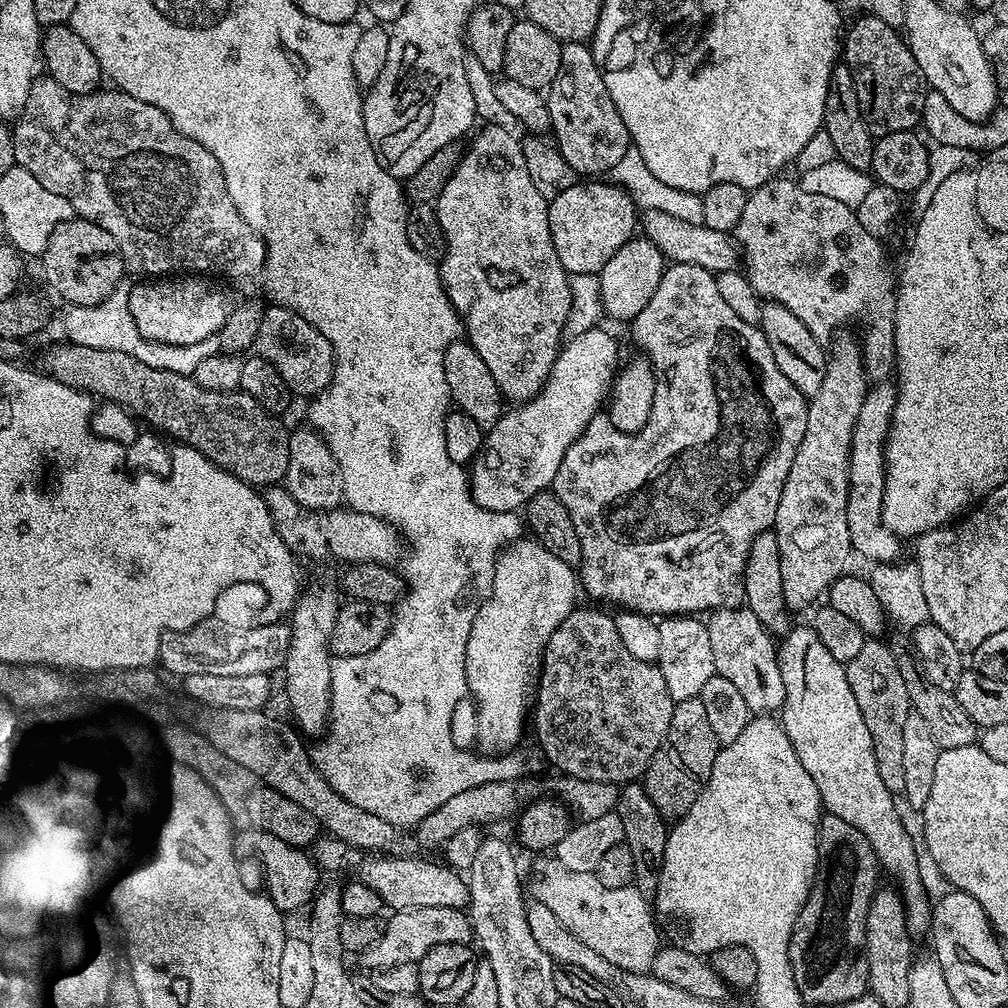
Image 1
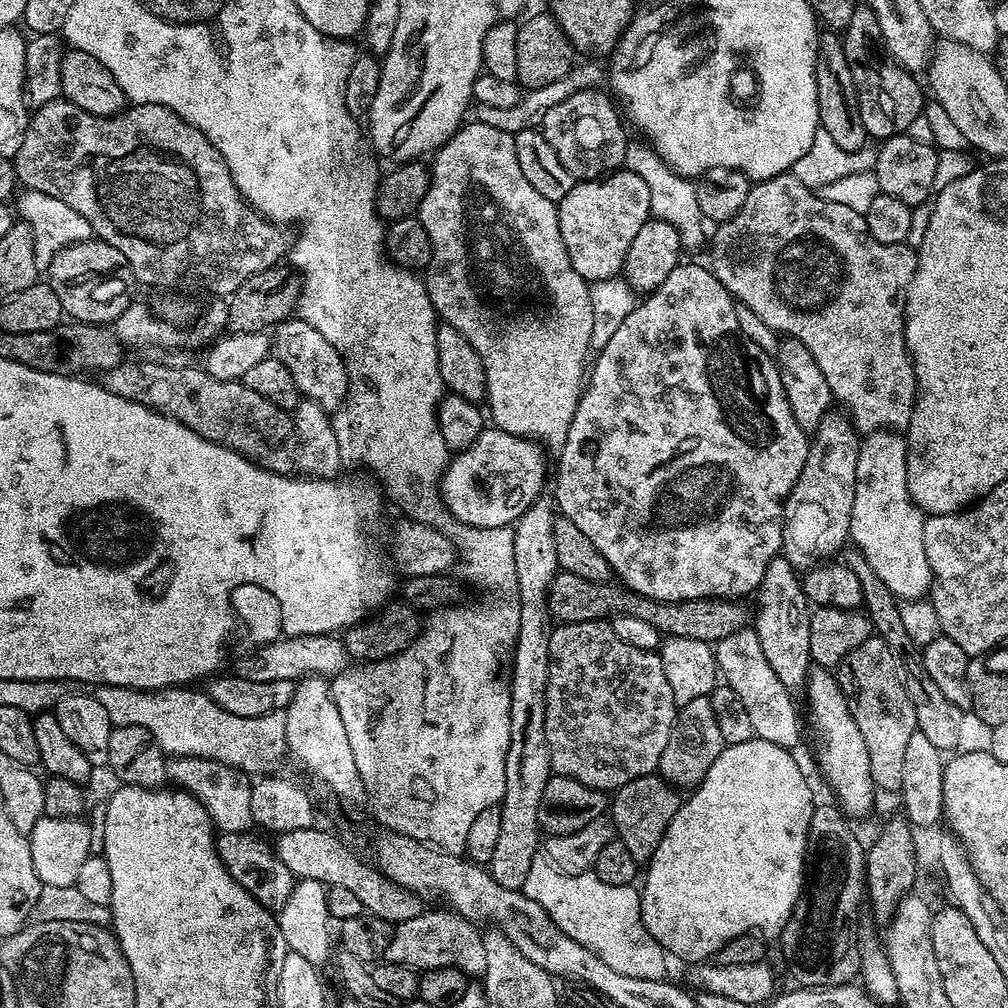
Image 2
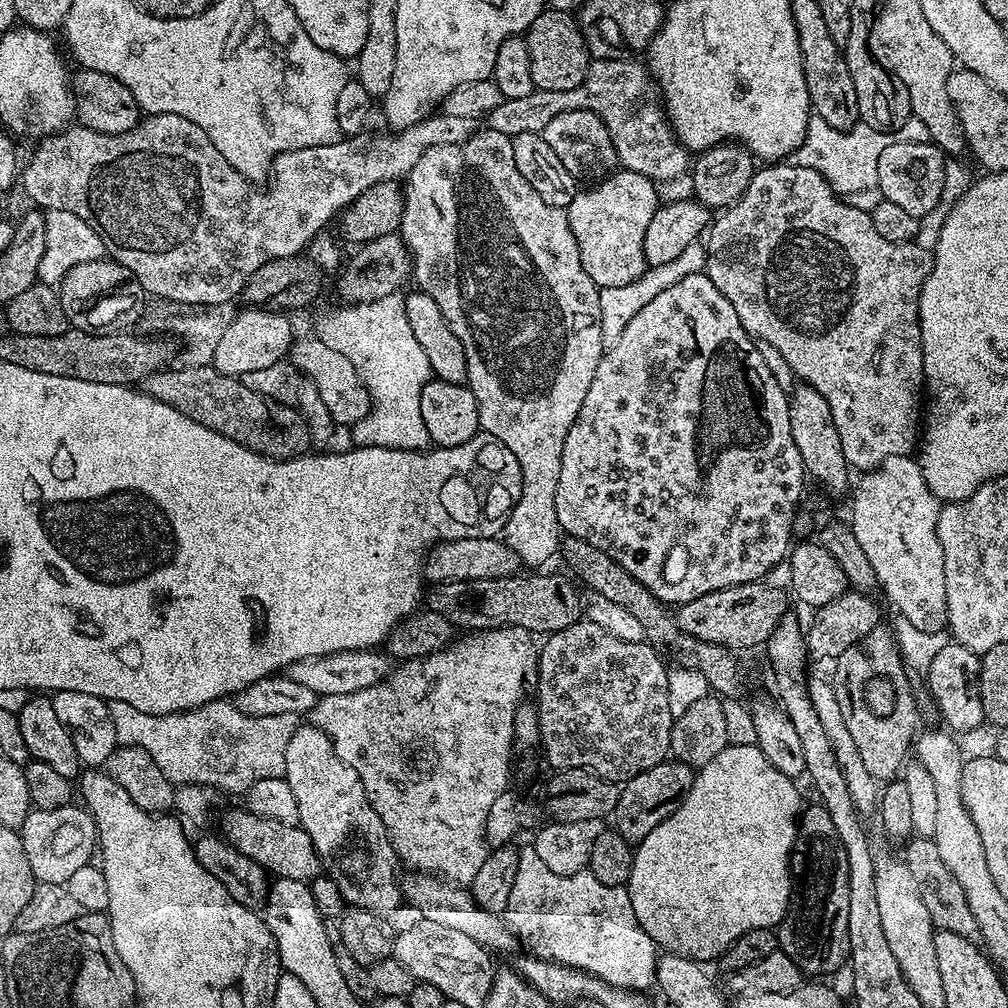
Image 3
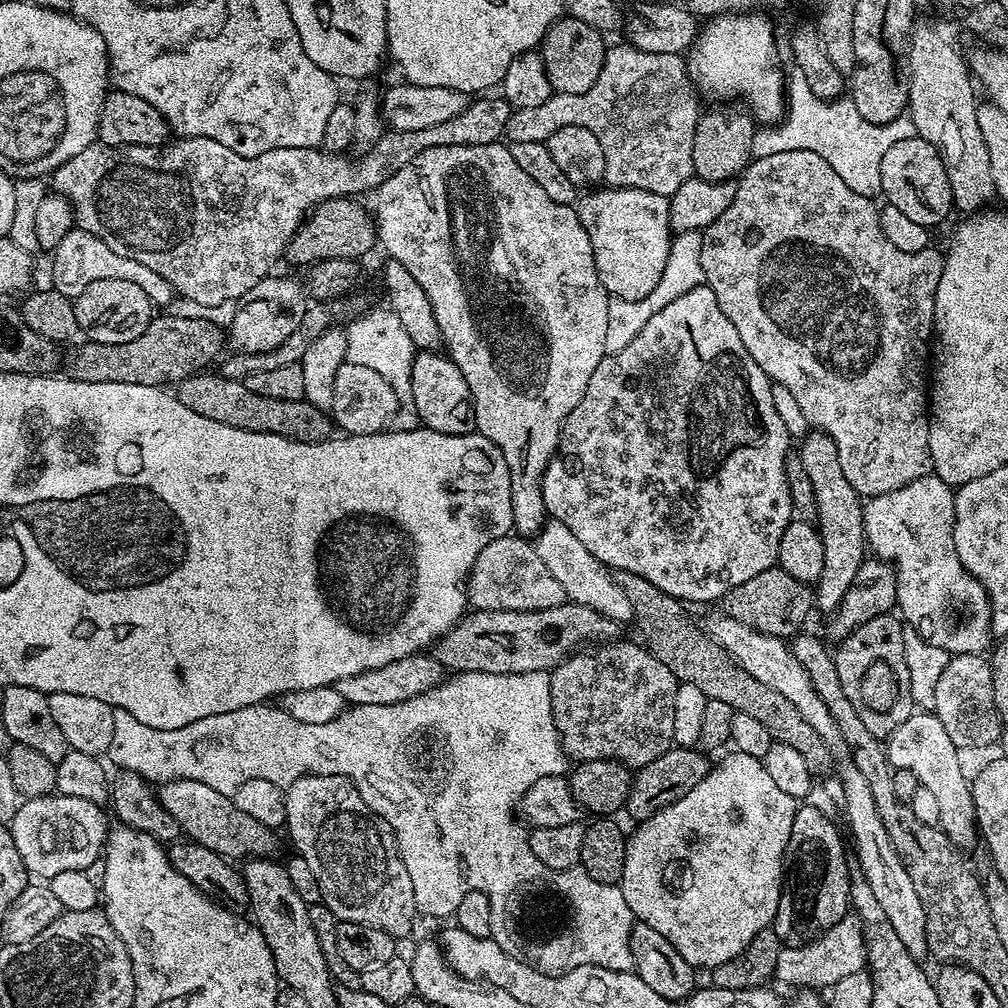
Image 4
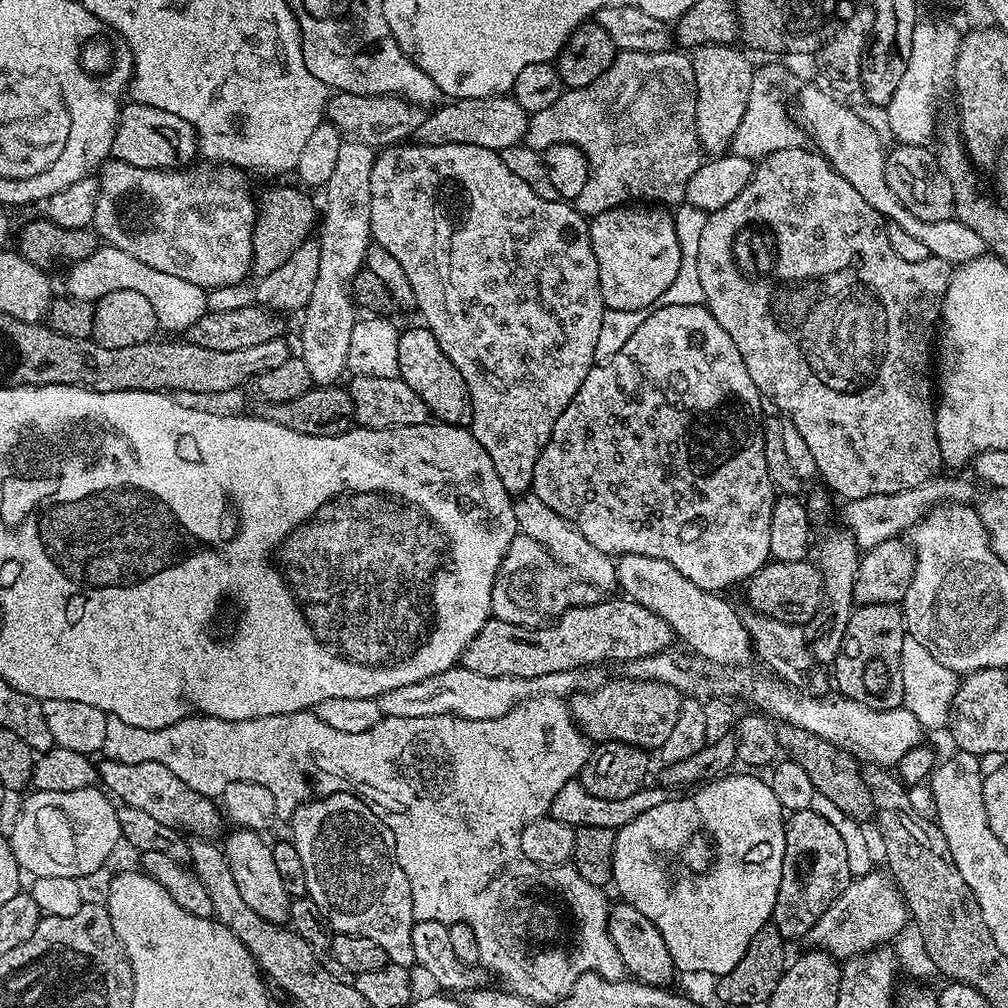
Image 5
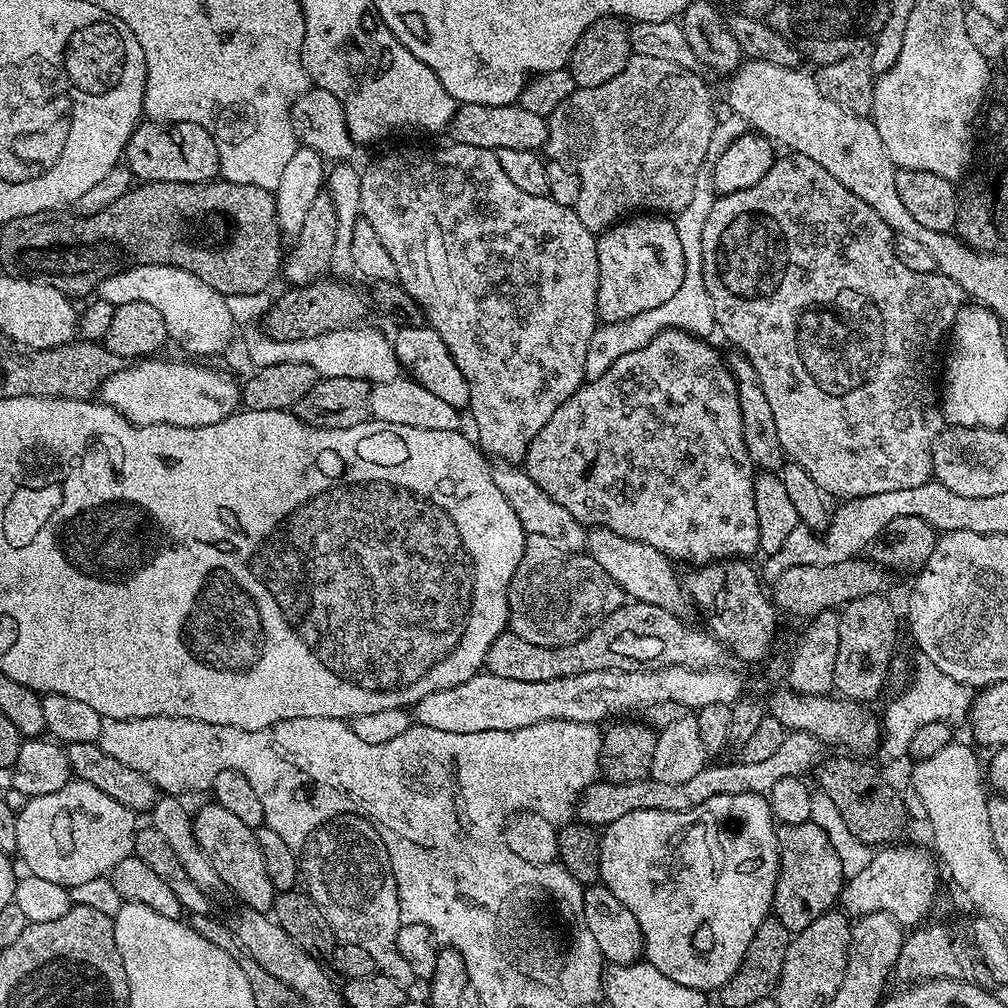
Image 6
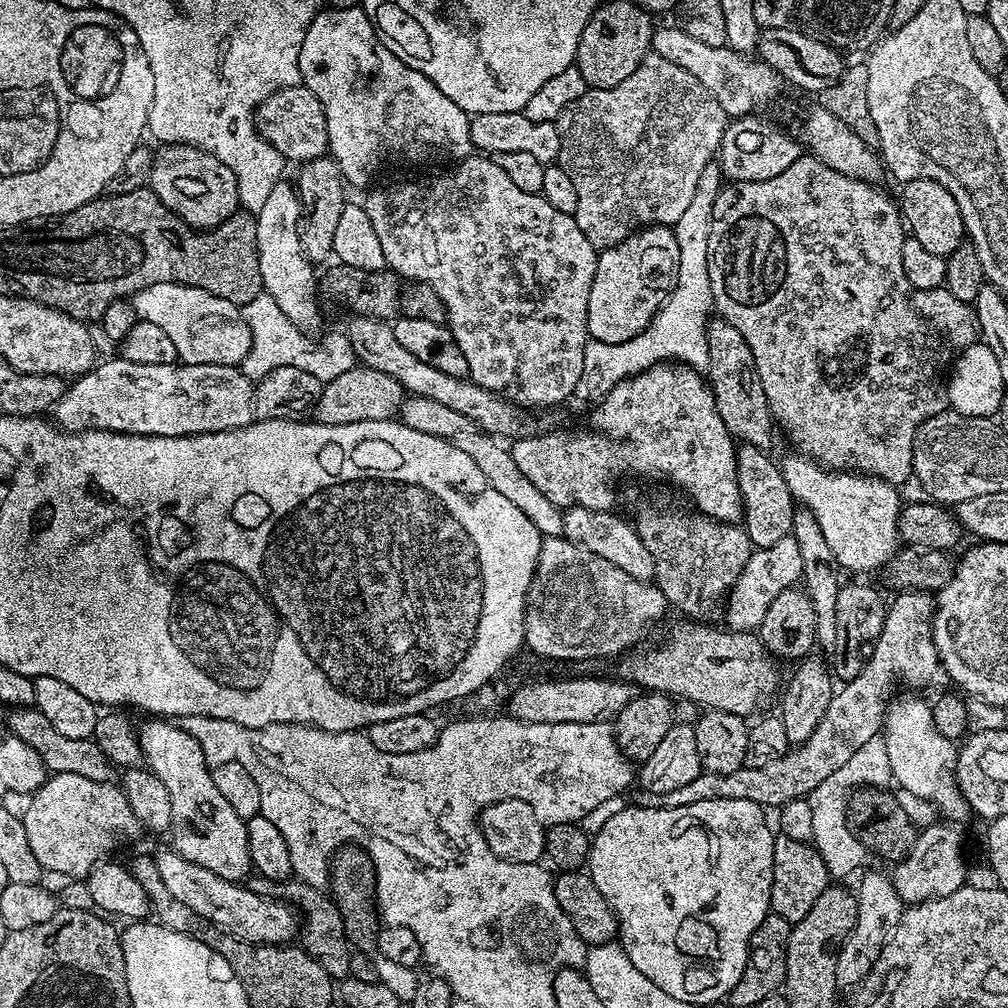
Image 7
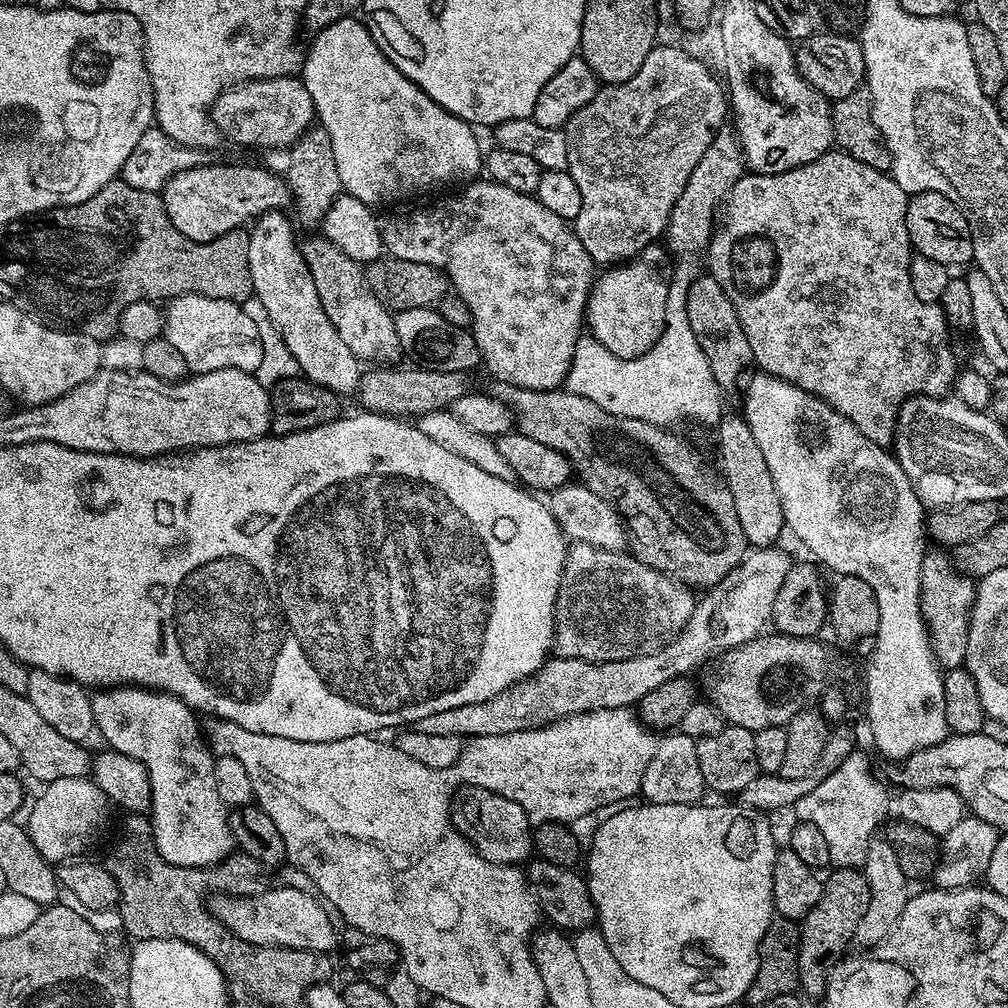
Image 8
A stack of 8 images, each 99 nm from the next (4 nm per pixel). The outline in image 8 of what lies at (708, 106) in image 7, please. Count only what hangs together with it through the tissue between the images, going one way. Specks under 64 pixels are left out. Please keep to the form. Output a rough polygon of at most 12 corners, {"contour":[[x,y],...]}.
{"contour":[[657,46],[566,125],[593,265],[665,235],[729,112]]}

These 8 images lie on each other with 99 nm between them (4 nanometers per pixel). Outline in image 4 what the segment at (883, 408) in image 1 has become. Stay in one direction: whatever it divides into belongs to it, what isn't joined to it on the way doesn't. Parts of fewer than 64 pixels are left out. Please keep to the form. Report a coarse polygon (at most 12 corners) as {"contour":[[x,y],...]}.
{"contour":[[953,485],[863,501],[898,612],[952,656],[987,653],[988,592],[954,544]]}

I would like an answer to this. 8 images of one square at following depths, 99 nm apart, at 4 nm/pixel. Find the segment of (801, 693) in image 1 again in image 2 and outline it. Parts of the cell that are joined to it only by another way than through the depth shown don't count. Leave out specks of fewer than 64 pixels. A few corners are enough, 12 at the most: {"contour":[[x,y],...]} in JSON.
{"contour":[[809,671],[808,720],[835,803],[855,818],[874,785],[835,675]]}

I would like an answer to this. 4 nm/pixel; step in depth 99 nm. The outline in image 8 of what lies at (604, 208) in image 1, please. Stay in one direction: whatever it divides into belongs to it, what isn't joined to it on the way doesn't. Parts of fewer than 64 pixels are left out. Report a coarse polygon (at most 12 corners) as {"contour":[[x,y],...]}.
{"contour":[[663,247],[595,277],[586,328],[633,360],[664,329]]}

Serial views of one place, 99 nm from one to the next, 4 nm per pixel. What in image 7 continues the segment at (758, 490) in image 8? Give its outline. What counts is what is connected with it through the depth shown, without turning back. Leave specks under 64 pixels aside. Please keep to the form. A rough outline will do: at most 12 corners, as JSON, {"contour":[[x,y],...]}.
{"contour":[[763,448],[736,450],[753,549],[792,534],[797,505]]}

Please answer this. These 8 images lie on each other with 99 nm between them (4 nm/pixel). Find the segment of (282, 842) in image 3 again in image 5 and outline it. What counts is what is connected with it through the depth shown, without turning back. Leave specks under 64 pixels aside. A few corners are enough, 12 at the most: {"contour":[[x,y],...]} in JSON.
{"contour":[[107,758],[99,783],[121,805],[215,841],[225,817],[156,762]]}

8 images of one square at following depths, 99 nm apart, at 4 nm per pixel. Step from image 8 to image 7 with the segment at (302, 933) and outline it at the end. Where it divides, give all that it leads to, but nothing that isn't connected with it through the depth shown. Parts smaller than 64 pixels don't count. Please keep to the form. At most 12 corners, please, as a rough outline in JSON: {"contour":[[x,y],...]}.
{"contour":[[155,853],[170,896],[248,944],[298,934],[295,909]]}

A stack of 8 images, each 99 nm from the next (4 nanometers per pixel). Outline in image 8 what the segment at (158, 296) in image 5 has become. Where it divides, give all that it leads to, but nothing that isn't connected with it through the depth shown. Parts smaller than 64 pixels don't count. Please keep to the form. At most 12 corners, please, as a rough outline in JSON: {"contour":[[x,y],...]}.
{"contour":[[171,297],[163,335],[189,373],[253,373],[258,327],[235,300]]}

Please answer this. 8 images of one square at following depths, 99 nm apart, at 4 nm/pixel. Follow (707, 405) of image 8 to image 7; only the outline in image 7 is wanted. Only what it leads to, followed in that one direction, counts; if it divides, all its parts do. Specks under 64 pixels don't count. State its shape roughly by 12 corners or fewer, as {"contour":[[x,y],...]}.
{"contour":[[719,159],[674,225],[676,287],[630,342],[589,339],[575,399],[665,362],[707,369]]}

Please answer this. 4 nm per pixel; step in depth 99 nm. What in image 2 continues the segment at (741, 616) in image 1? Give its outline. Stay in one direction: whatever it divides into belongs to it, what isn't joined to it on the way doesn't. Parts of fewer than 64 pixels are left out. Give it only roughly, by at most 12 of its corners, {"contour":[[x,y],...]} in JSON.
{"contour":[[755,627],[716,641],[753,737],[795,749],[802,720]]}

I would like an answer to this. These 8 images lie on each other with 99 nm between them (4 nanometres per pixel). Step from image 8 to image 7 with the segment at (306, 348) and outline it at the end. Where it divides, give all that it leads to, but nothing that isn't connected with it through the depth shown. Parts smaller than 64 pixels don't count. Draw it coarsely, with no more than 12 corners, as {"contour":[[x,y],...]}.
{"contour":[[276,184],[255,213],[264,291],[298,331],[319,333],[300,196]]}

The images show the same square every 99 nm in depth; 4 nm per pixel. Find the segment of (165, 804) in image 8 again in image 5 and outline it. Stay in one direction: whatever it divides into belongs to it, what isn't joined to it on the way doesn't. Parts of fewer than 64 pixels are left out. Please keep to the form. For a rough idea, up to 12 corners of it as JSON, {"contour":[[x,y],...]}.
{"contour":[[236,828],[224,857],[242,902],[289,923],[293,896],[261,833]]}

